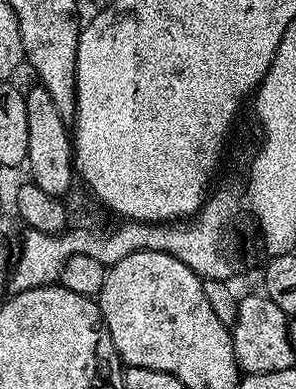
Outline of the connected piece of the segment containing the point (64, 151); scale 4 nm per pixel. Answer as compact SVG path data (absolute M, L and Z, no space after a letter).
M38 84L32 86L32 90L28 89L25 94L25 120L29 120L29 148L27 149L25 170L31 173L29 181L37 184L37 188L41 188L41 192L49 192L49 196L54 198L63 198L71 190L71 181L76 181L77 178L73 153L73 134L68 123L61 116L61 112L57 112L57 104L53 104L49 92L45 92L45 88Z

